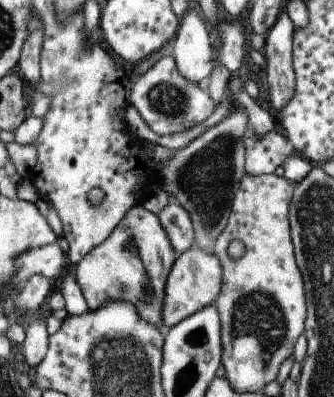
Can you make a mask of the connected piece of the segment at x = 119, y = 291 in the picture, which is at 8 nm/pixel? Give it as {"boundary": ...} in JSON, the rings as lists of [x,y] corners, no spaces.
{"boundary":[[[138,204],[122,220],[120,228],[110,236],[110,240],[106,240],[106,244],[100,244],[76,268],[78,268],[78,280],[82,282],[86,300],[92,306],[90,310],[104,308],[108,304],[108,300],[130,300],[140,310],[142,318],[146,318],[148,322],[164,328],[164,324],[166,324],[164,322],[164,306],[166,306],[166,288],[168,288],[166,284],[170,280],[172,266],[176,262],[178,262],[178,250],[172,246],[170,236],[166,232],[166,228],[162,226],[162,220],[158,218],[158,214],[148,210],[144,204]]]}

